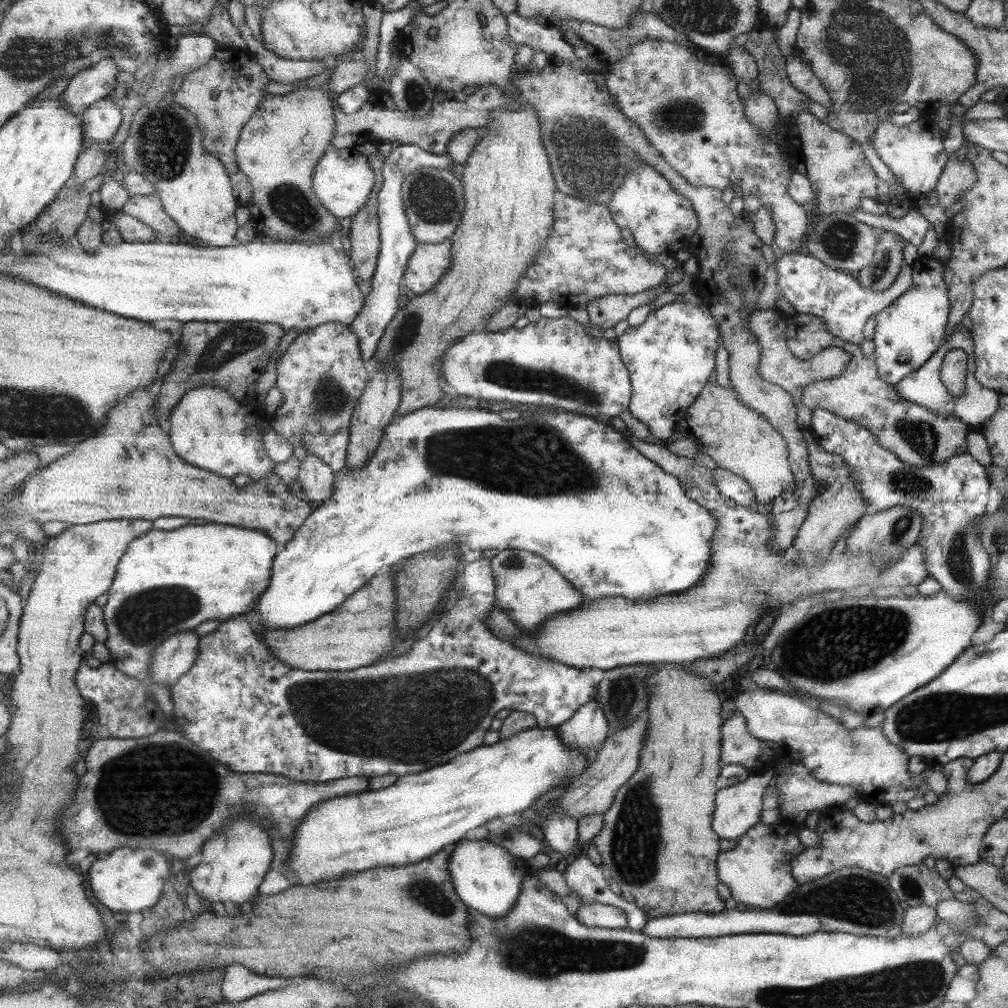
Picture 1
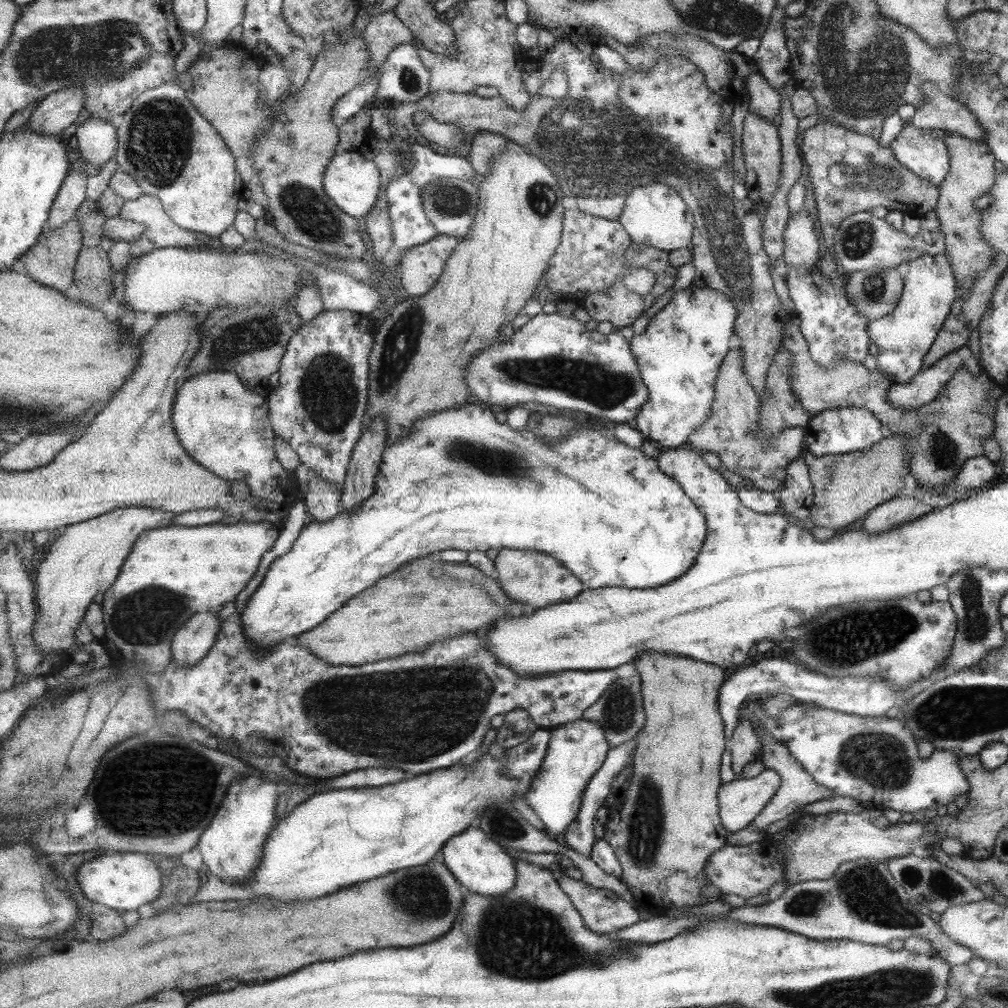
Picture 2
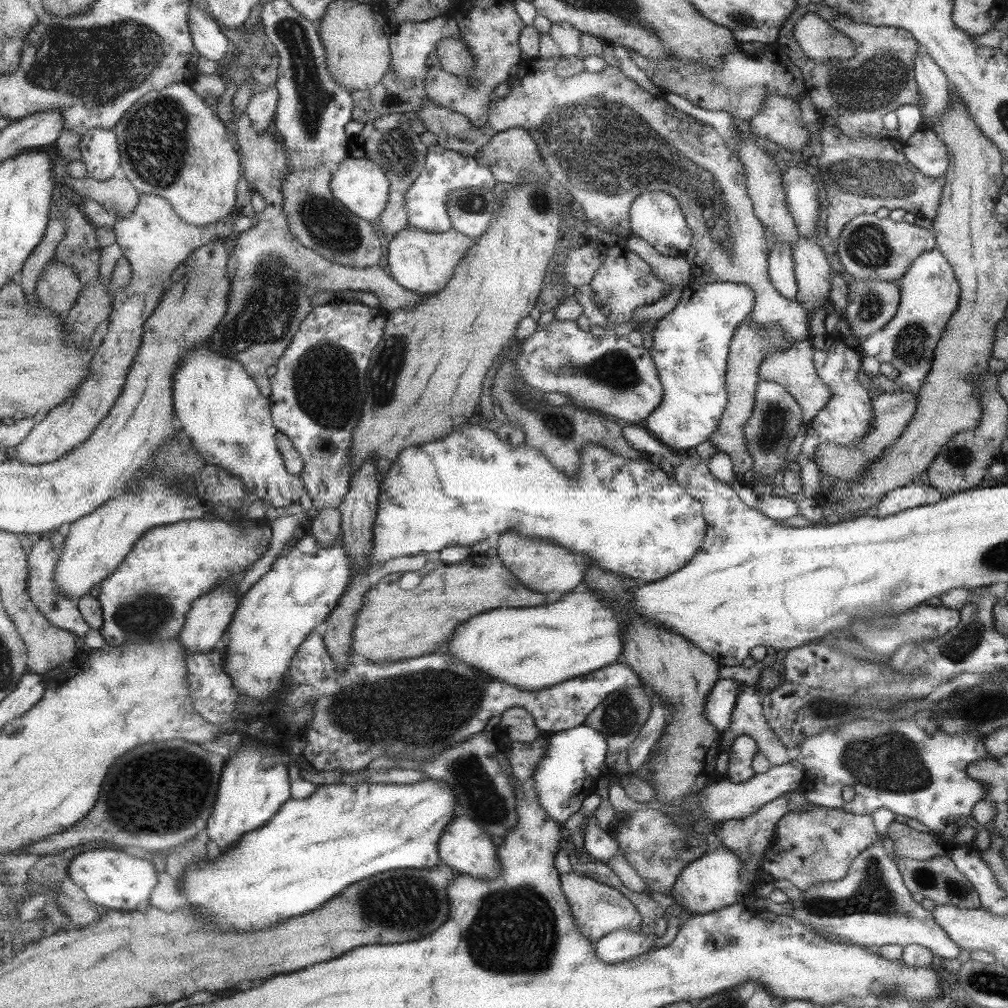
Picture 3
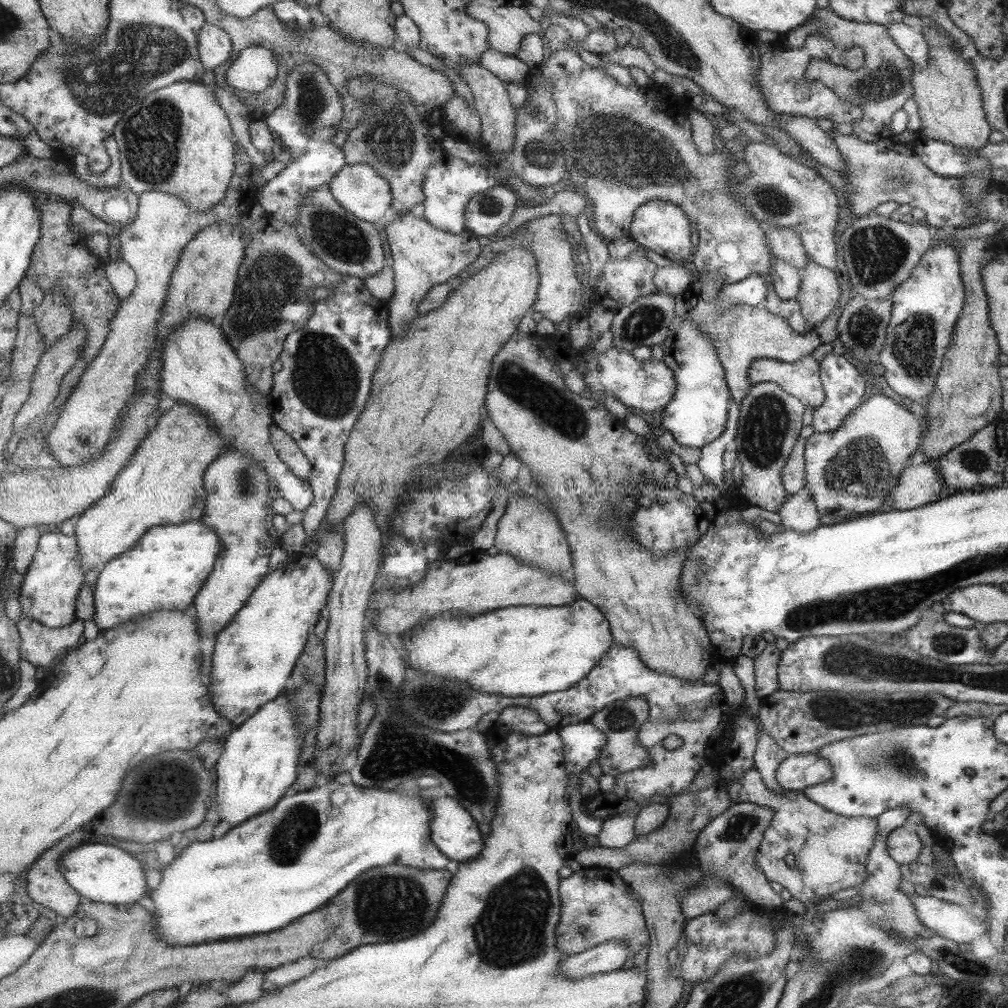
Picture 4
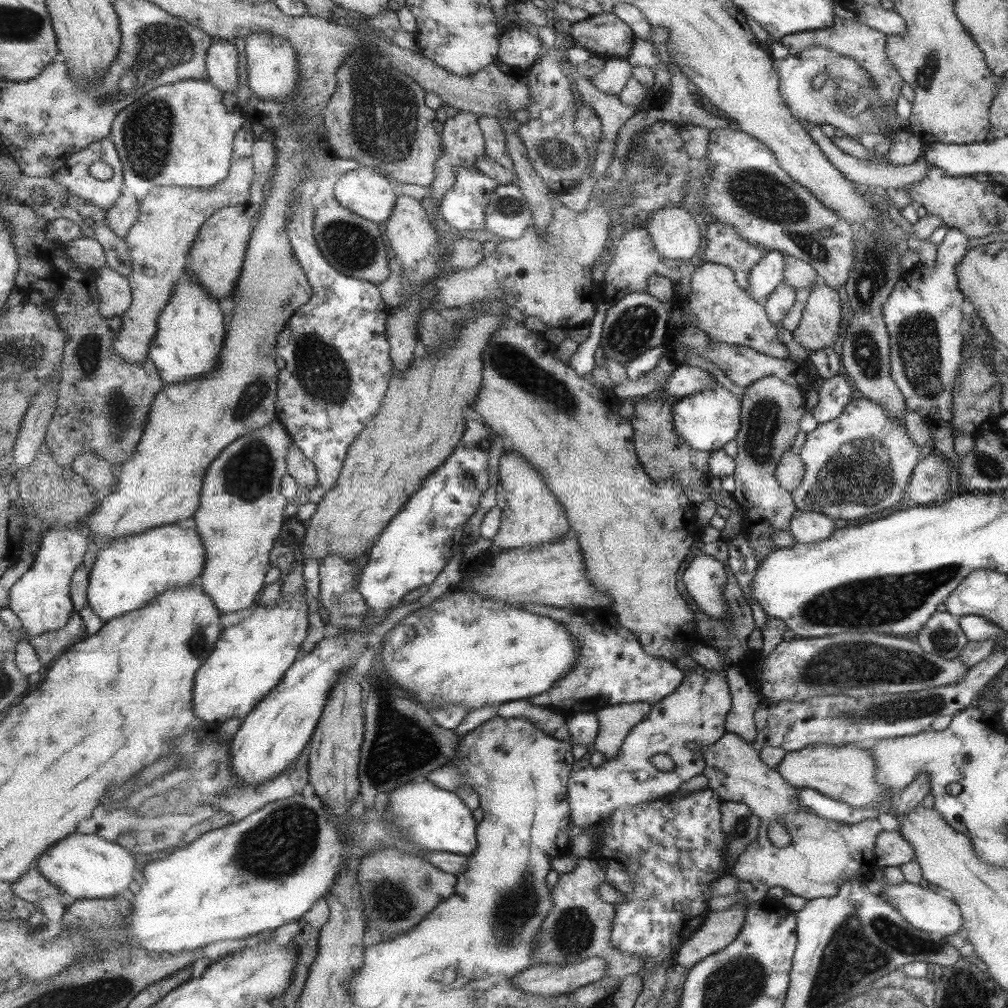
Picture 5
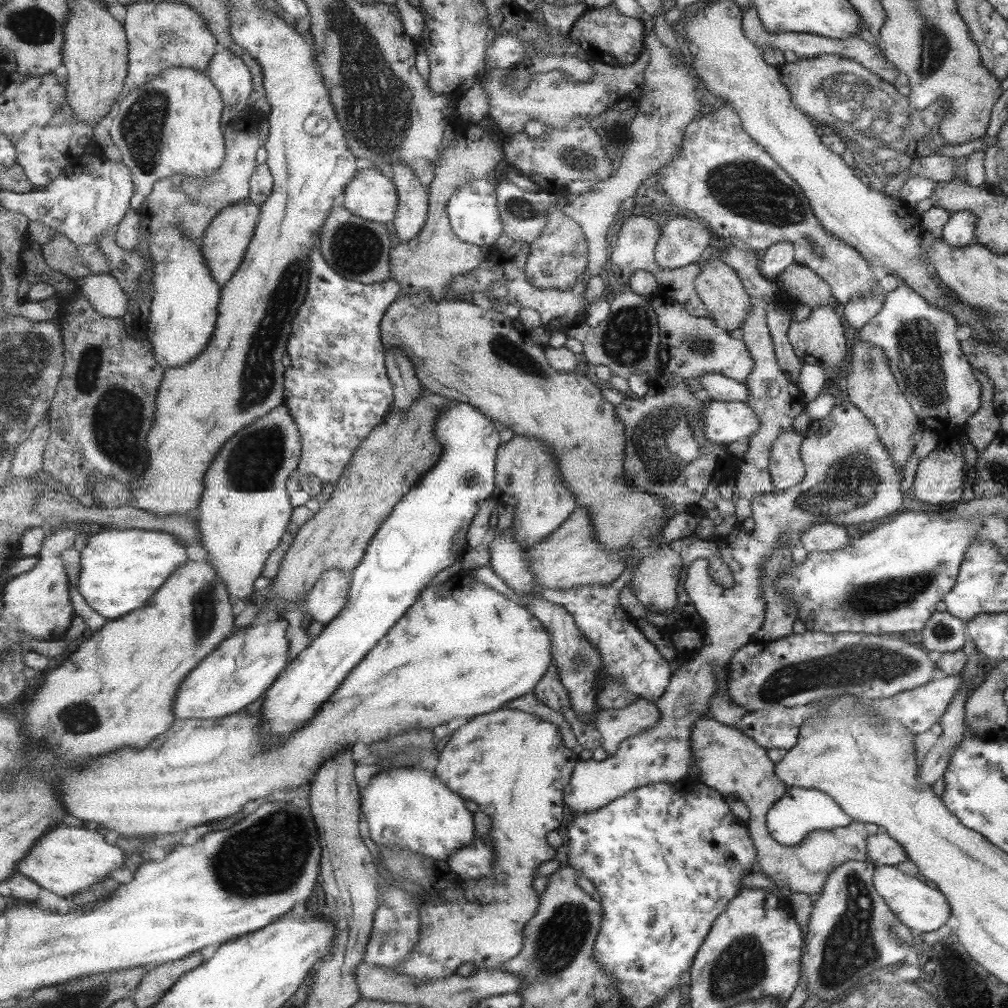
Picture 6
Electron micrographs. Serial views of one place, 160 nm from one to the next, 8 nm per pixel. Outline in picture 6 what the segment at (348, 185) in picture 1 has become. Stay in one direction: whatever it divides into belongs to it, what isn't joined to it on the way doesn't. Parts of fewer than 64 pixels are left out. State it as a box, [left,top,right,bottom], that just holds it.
[340,169,400,222]

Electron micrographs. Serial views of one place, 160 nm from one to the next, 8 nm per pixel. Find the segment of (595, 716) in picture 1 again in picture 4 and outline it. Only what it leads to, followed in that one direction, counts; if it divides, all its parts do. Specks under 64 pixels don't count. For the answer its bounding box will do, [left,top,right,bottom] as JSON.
[558,720,606,778]

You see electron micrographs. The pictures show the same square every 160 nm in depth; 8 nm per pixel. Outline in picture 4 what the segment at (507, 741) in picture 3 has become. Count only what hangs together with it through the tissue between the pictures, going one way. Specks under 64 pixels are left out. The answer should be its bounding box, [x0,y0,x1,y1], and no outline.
[498,705,553,736]

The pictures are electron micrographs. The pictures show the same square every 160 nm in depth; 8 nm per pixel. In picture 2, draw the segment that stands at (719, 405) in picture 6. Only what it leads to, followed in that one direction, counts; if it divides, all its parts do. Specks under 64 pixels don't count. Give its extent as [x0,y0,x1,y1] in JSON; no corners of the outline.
[630,285,738,449]

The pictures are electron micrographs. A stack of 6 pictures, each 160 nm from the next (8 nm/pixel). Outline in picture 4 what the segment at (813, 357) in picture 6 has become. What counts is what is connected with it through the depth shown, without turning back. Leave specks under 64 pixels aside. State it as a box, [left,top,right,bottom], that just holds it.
[795,260,839,332]

